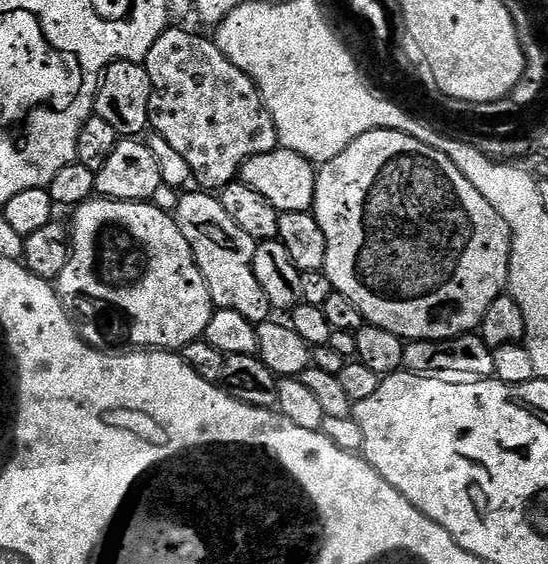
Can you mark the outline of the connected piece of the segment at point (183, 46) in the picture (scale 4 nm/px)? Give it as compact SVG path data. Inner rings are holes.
M168 26L149 49L145 66L153 92L150 126L189 161L194 178L200 179L204 188L211 189L214 183L216 188L226 187L249 157L280 146L277 125L258 85L233 63L214 38ZM219 166L223 166L223 172L215 179L215 167Z

